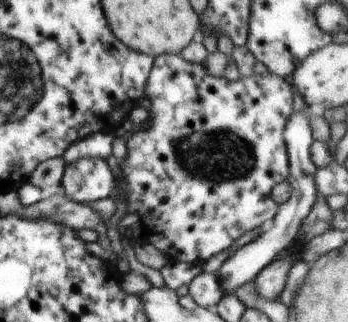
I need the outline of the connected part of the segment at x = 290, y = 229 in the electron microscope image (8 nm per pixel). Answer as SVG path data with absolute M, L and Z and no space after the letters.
M307 112L293 113L287 121L283 133L287 145L287 158L289 160L288 182L293 188L291 198L280 206L279 212L274 220L266 226L264 233L256 240L238 249L232 256L229 256L216 274L221 278L223 293L233 295L233 292L254 280L265 266L268 266L284 248L287 248L300 236L301 224L311 213L312 207L319 198L315 185L315 172L318 170L311 160L310 147L314 138L310 125L310 118Z

